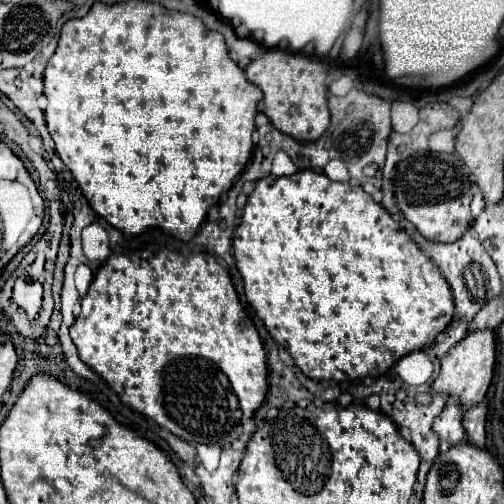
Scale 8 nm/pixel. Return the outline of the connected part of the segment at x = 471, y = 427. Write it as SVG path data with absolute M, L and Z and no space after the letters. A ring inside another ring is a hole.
M481 402L463 414L463 428L465 428L465 440L471 442L475 448L485 446L485 414L487 406Z

